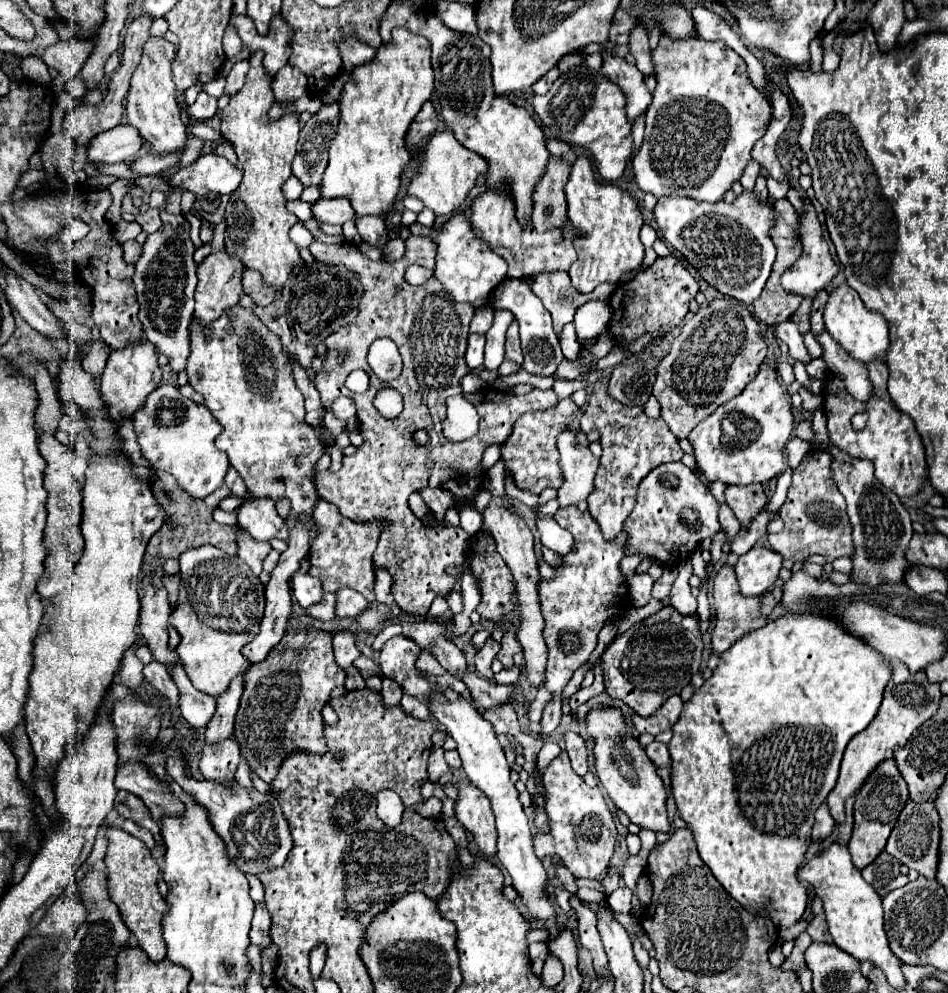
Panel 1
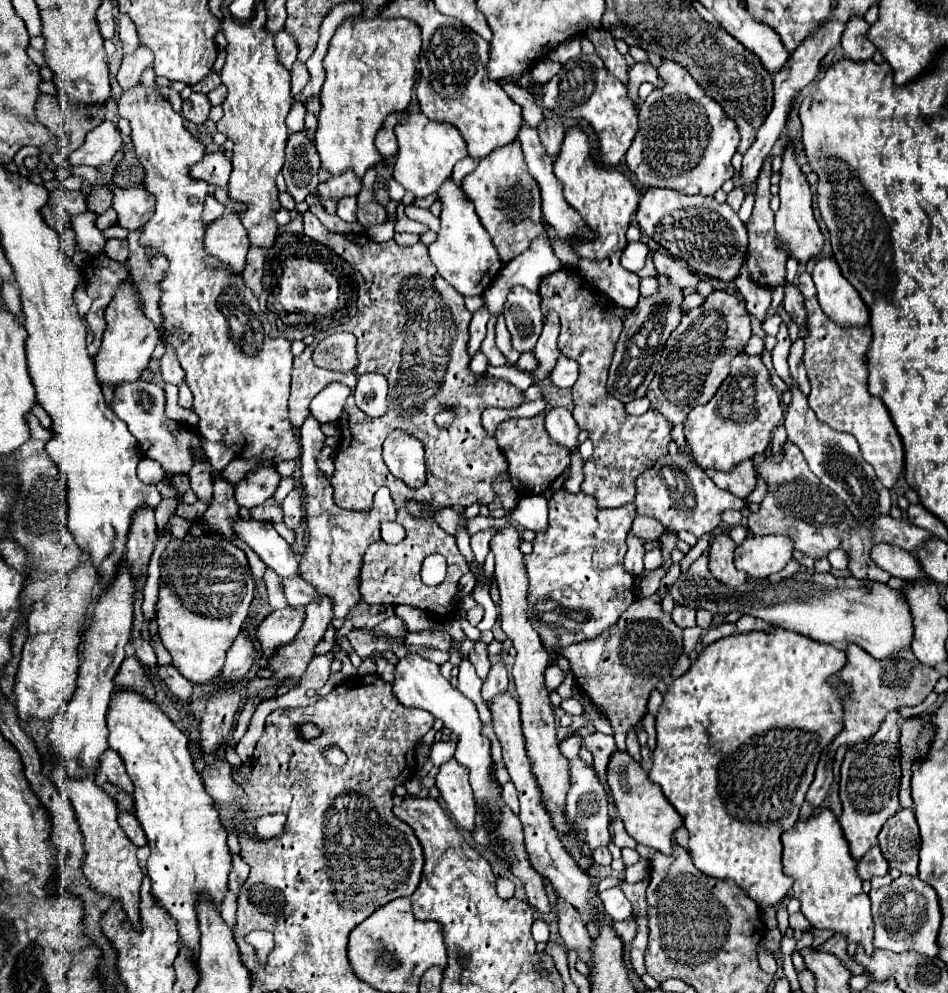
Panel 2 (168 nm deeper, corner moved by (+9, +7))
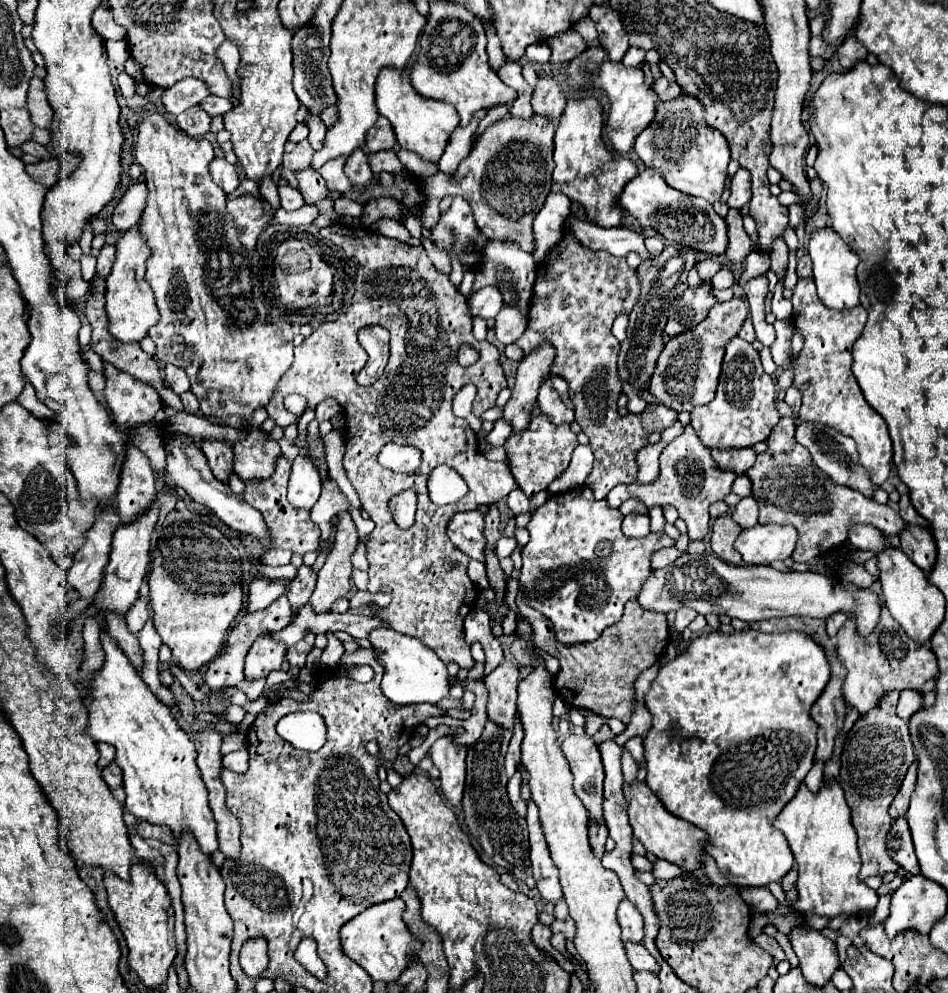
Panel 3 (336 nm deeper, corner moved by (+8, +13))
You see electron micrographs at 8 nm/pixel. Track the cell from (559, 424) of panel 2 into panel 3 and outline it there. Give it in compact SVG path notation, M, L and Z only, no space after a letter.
M550 375L542 381L536 403L538 403L540 411L546 413L556 425L560 425L560 423L572 423L572 421L574 421L574 411L568 409L568 407L562 403L560 395L554 391L552 381L550 381Z

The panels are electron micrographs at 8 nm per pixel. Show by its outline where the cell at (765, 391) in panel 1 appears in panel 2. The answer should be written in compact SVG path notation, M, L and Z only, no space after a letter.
M739 353L731 361L731 373L707 405L697 405L685 419L685 437L693 449L695 461L707 471L731 471L745 459L767 451L771 433L783 423L783 405L771 385L769 369L761 357Z

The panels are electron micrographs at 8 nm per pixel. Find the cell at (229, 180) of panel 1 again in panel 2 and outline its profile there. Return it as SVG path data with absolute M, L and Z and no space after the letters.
M223 151L205 153L203 161L191 165L191 177L207 181L211 187L225 187L231 173L231 161Z

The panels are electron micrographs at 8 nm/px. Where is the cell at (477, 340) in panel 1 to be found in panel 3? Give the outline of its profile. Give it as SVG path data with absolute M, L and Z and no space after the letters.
M492 285L484 287L468 299L468 305L474 317L482 317L482 319L496 317L498 311L502 309L502 293L498 291L498 287Z

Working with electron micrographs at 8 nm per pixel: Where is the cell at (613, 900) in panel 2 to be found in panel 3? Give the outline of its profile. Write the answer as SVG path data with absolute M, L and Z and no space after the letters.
M624 899L618 907L618 923L622 929L622 943L642 943L644 939L644 927L642 927L642 915L636 911L636 907Z

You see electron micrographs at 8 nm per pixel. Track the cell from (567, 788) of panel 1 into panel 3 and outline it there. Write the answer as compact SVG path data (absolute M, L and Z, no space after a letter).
M570 735L562 743L564 757L568 759L574 775L574 793L584 803L592 819L602 819L602 783L604 769L600 749L592 737Z

